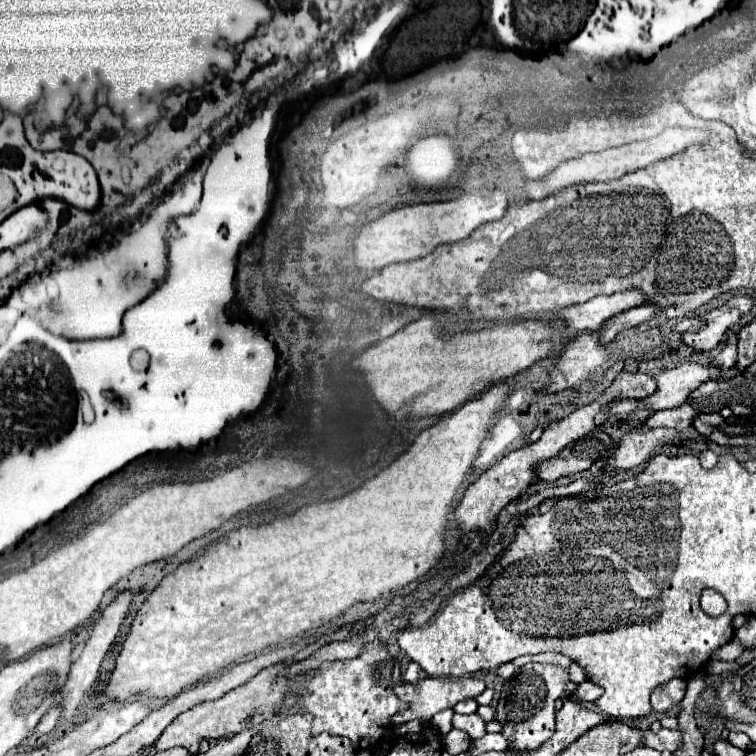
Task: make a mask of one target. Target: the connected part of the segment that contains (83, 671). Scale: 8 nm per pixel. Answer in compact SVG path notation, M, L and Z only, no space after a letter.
M129 590L119 592L117 598L103 610L103 614L101 614L99 622L95 624L95 628L93 628L93 632L91 632L91 636L89 636L85 648L81 650L81 654L77 656L77 660L73 662L71 672L69 672L69 678L67 678L67 682L65 682L63 690L61 690L63 700L65 700L65 710L63 710L65 720L73 720L73 718L77 716L77 712L79 712L79 708L81 708L81 700L83 700L87 688L93 688L93 684L95 684L95 680L97 680L97 674L99 674L99 666L101 666L101 662L103 662L107 650L111 648L111 644L113 644L113 640L115 640L115 636L117 636L117 632L119 632L119 626L121 626L125 614L127 614L127 610L129 610L129 604L131 604L131 592L129 592Z

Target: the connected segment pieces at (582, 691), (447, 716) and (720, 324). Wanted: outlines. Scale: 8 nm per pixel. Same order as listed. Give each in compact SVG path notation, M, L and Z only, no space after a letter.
M581 682L577 686L577 690L573 692L573 696L577 700L585 700L585 702L593 702L595 696L599 696L599 686L593 686L591 682Z
M447 708L447 710L443 710L443 712L437 712L435 716L433 716L433 720L431 722L435 722L435 728L445 736L453 726L451 726L451 716L453 716L453 710L451 708Z
M731 298L729 302L725 302L721 308L709 310L709 312L701 312L697 318L701 320L701 330L693 332L683 332L681 340L687 348L693 348L697 352L711 352L713 348L719 346L719 342L723 340L725 332L739 322L739 318L743 316L743 312L747 312L751 308L753 300L751 298Z

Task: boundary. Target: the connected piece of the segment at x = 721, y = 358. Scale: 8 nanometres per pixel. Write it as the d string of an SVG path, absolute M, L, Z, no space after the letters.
M729 330L723 350L721 350L719 355L711 360L711 364L713 364L713 366L717 366L717 368L719 368L719 370L723 370L723 372L731 370L731 368L733 368L737 362L737 343L738 332Z

